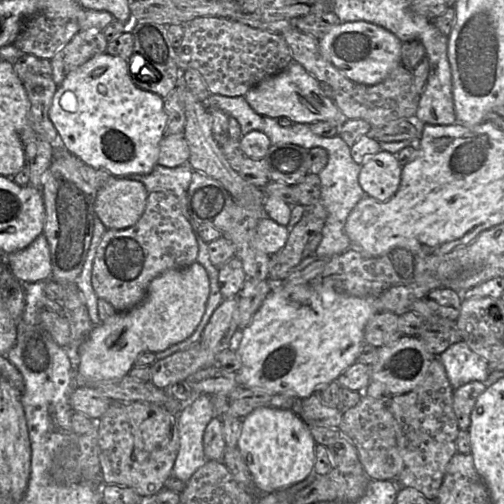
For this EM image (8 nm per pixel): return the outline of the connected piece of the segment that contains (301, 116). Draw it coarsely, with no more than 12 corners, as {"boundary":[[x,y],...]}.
{"boundary":[[295,61],[244,97],[255,112],[302,124],[345,121]]}

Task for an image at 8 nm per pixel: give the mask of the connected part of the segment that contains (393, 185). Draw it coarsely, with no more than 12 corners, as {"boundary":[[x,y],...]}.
{"boundary":[[381,150],[361,165],[359,185],[386,202],[400,187],[395,154]]}

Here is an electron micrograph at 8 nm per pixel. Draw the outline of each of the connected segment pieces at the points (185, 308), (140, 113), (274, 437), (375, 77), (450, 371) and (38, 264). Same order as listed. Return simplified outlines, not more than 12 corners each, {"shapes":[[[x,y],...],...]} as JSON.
{"shapes":[[[196,261],[162,272],[141,303],[78,347],[87,381],[127,375],[141,353],[195,331],[209,293]],[[126,60],[65,77],[49,118],[61,147],[115,177],[151,173],[163,98]],[[255,408],[237,444],[259,494],[314,470],[308,423]],[[341,22],[318,39],[351,81],[374,85],[401,64],[385,28]],[[463,340],[438,357],[454,390],[485,382],[489,362]],[[44,233],[26,248],[7,254],[22,283],[51,278]]]}

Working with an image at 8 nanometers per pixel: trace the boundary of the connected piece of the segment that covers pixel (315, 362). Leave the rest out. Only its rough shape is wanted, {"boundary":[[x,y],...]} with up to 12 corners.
{"boundary":[[273,286],[238,386],[307,398],[357,361],[373,298]]}

